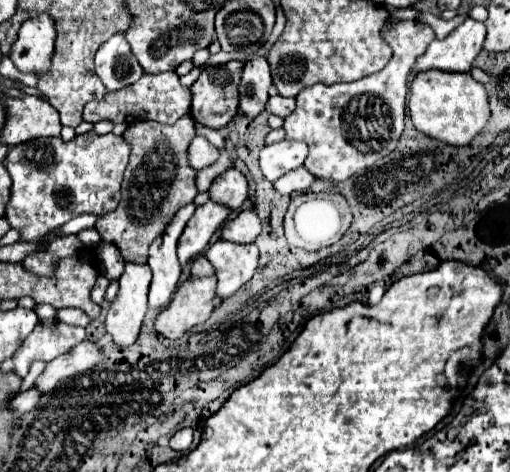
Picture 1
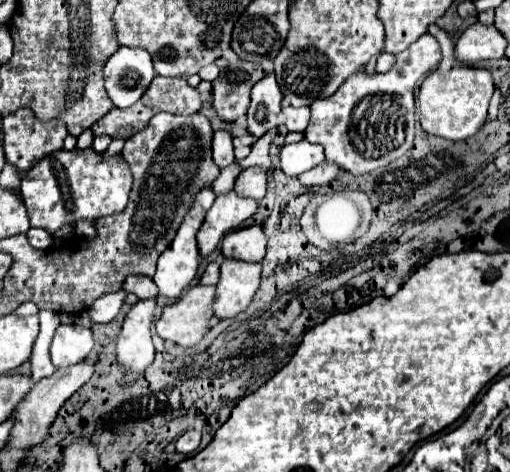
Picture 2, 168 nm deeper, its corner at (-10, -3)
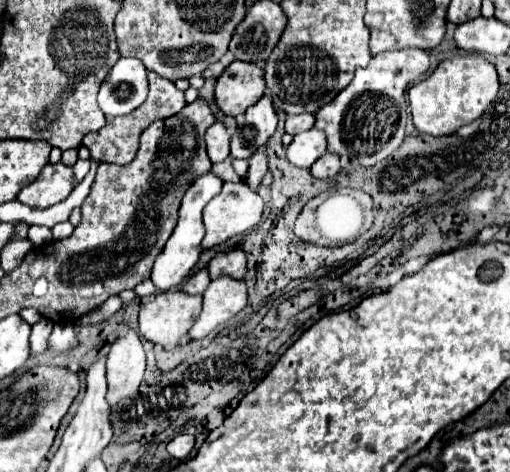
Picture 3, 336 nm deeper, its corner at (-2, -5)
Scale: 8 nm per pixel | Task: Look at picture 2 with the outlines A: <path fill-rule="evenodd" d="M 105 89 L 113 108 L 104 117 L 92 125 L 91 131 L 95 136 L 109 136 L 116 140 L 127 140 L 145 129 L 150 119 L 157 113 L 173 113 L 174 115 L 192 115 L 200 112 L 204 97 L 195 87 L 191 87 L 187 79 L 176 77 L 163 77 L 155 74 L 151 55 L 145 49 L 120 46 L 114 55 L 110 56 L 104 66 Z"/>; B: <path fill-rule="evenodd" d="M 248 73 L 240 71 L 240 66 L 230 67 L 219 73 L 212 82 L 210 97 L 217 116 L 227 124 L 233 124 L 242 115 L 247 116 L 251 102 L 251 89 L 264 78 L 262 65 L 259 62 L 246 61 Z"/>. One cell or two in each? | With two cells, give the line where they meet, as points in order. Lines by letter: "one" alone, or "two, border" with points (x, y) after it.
A: two, border (156, 75), (150, 81), (147, 89), (133, 104), (123, 108), (113, 108)
B: one

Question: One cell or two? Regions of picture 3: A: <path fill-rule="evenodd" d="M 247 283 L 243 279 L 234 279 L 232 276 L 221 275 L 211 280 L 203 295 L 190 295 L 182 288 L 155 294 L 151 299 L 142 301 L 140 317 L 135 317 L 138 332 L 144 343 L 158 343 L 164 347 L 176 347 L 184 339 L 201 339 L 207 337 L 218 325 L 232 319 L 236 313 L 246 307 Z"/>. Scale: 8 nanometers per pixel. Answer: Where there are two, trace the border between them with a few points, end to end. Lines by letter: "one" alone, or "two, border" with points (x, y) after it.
A: two, border (203, 295), (201, 311), (187, 331), (188, 336)

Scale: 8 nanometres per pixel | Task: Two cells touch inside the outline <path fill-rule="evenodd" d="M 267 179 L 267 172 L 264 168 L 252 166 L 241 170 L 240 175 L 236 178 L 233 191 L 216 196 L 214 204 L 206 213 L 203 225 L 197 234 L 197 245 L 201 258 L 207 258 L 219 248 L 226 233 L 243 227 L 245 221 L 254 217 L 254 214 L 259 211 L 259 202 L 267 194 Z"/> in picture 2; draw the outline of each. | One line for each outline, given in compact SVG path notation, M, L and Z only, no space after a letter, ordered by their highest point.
M259 166L243 169L236 178L234 190L244 197L262 201L267 194L267 172Z
M235 190L216 196L197 234L201 258L219 248L226 233L243 227L245 221L254 217L258 204L255 198L244 197Z

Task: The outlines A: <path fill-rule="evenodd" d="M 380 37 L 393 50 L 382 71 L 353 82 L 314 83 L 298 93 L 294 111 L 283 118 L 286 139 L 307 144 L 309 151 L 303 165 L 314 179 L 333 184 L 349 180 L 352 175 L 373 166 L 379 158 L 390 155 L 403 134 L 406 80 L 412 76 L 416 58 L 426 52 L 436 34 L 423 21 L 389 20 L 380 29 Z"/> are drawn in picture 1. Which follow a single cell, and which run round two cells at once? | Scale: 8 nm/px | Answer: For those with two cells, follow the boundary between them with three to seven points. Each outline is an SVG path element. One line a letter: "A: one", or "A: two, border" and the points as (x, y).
A: one

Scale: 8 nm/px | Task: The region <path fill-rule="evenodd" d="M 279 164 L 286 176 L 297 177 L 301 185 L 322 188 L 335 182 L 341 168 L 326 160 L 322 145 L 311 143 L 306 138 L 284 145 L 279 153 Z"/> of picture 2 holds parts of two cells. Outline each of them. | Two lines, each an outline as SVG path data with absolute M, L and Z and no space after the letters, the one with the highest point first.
M303 138L298 143L284 145L279 153L279 164L286 176L297 177L326 160L322 145Z
M324 160L320 165L297 175L297 178L300 180L301 185L323 188L324 185L335 182L340 168L335 162Z

